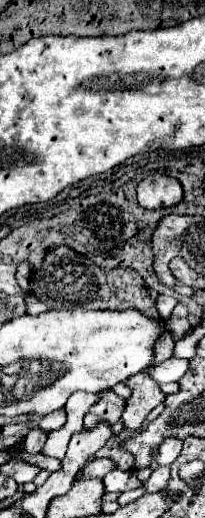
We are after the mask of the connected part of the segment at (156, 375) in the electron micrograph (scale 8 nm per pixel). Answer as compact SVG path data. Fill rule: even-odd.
M167 359L161 365L155 365L149 369L149 377L157 383L171 383L171 381L179 381L185 371L189 369L189 361L181 361L181 359Z

